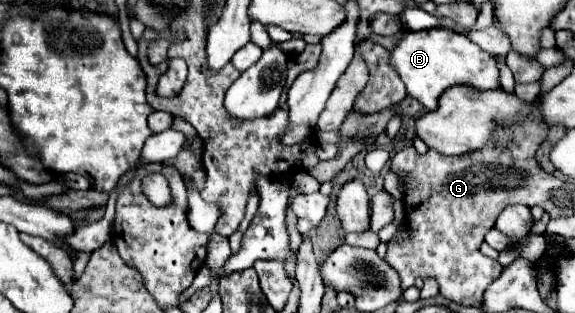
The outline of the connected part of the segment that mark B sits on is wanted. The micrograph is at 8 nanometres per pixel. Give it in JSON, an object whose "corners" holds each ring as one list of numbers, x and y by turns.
{"corners":[[450,29,404,33,402,41,390,53,390,63,400,73,408,95,418,99,430,111,438,109,438,97,454,85,468,85,476,91,500,89,500,71,496,57,482,51,466,35,458,35]]}

